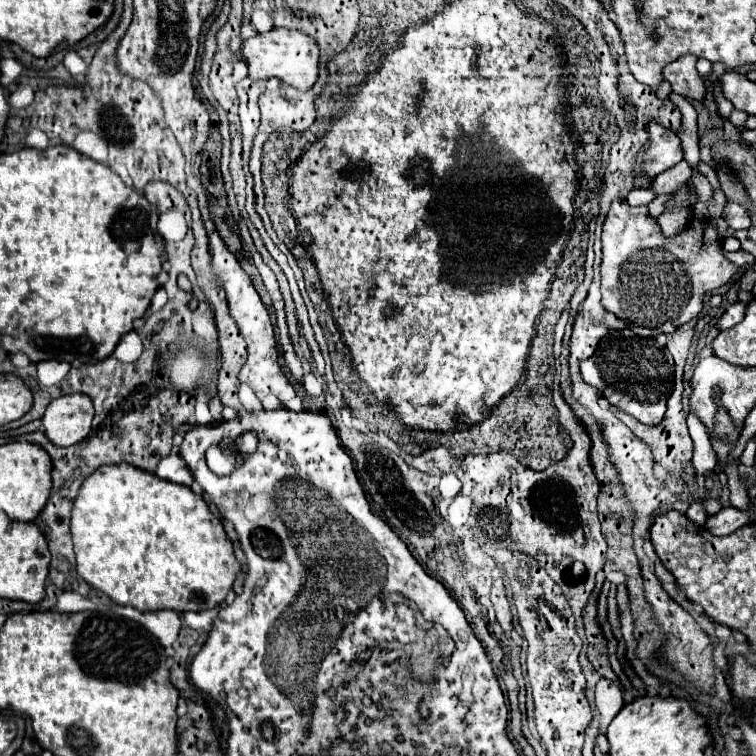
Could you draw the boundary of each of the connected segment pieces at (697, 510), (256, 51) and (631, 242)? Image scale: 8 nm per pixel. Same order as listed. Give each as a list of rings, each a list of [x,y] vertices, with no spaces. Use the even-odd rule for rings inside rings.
[[[700,503],[691,504],[685,512],[685,515],[692,522],[700,525],[700,527],[703,527],[708,519],[708,515]]]
[[[272,29],[268,33],[258,33],[256,37],[244,41],[240,57],[248,61],[248,75],[252,79],[276,77],[300,91],[312,89],[318,79],[320,47],[314,37],[296,29]]]
[[[616,199],[602,229],[602,305],[606,311],[622,319],[636,335],[656,337],[660,333],[674,333],[680,325],[692,321],[704,303],[704,295],[726,285],[738,267],[724,255],[722,237],[708,219],[692,219],[686,229],[674,237],[666,237],[648,207],[630,207],[626,199]]]

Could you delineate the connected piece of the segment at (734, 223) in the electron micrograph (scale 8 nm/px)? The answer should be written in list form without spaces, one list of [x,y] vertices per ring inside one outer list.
[[[728,203],[724,207],[724,221],[728,223],[730,229],[748,229],[750,227],[750,215],[744,205],[738,203]]]

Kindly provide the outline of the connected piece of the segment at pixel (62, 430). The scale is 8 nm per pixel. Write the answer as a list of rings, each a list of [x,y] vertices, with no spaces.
[[[72,393],[54,399],[44,417],[44,433],[58,447],[68,447],[82,441],[92,427],[94,405],[92,399],[84,393]]]

